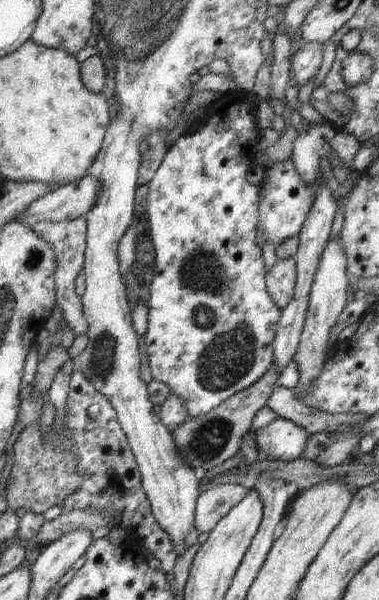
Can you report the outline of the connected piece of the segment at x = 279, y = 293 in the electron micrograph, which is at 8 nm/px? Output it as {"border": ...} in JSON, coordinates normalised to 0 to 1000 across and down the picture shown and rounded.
{"border":[[[773,430],[731,435],[702,455],[702,480],[726,508],[749,517],[776,493],[781,438]]]}

